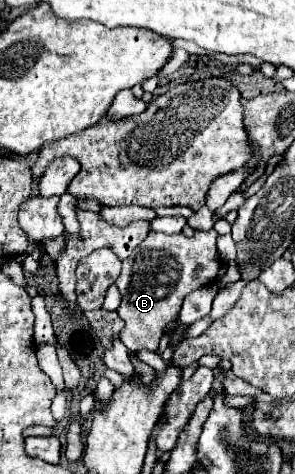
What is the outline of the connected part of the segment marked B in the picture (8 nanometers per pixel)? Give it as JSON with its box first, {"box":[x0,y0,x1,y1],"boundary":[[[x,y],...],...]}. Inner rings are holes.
{"box":[115,230,221,352],"boundary":[[[197,230],[195,238],[185,238],[183,234],[167,236],[161,232],[149,232],[149,236],[137,246],[137,252],[123,260],[123,270],[115,284],[121,292],[117,314],[125,322],[119,340],[129,348],[129,352],[137,352],[141,348],[155,352],[165,326],[177,318],[183,298],[195,288],[211,284],[215,280],[217,270],[221,268],[215,240],[215,230]],[[197,266],[201,266],[203,270],[197,278],[193,278]]]}

